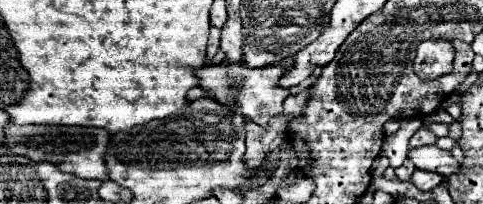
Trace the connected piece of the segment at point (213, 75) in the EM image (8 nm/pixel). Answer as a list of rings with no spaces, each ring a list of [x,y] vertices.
[[[224,62],[224,64],[206,64],[202,68],[196,68],[194,74],[206,98],[212,98],[222,106],[228,106],[234,114],[246,116],[258,126],[266,126],[272,116],[282,112],[282,104],[290,96],[290,90],[276,86],[280,78],[286,74],[286,68],[282,66],[248,68],[244,62],[234,62],[234,64]]]

